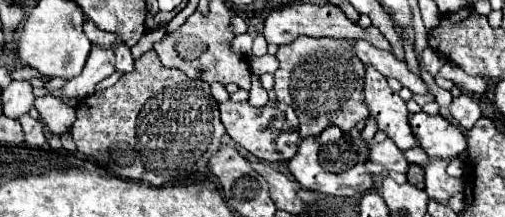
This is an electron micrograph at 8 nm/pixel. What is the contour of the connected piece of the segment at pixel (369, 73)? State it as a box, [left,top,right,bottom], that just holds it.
[363,65,417,149]

